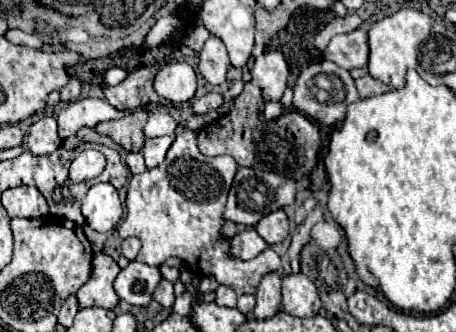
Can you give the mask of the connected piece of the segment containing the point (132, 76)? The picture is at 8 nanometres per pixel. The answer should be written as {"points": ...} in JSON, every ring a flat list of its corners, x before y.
{"points":[[155,65,135,69,127,75,125,81,113,87,105,87,103,95,115,109,135,109,147,103,163,103,161,97,151,89,155,77]]}

